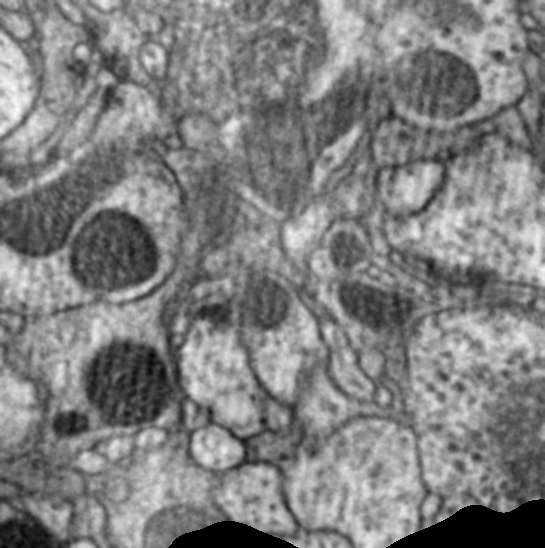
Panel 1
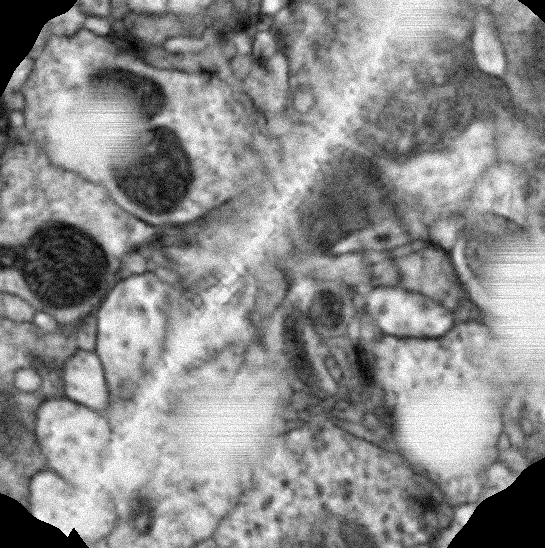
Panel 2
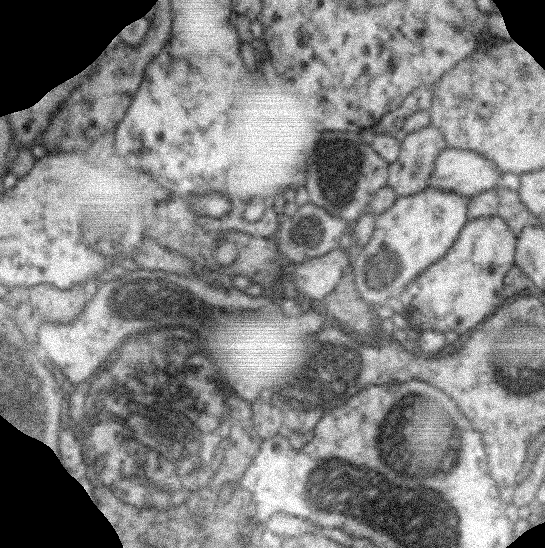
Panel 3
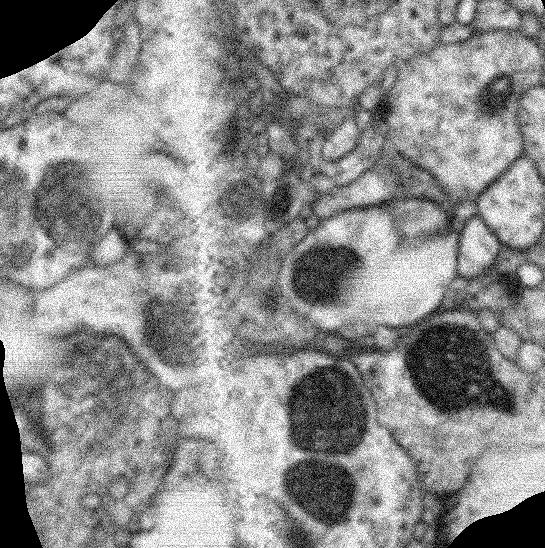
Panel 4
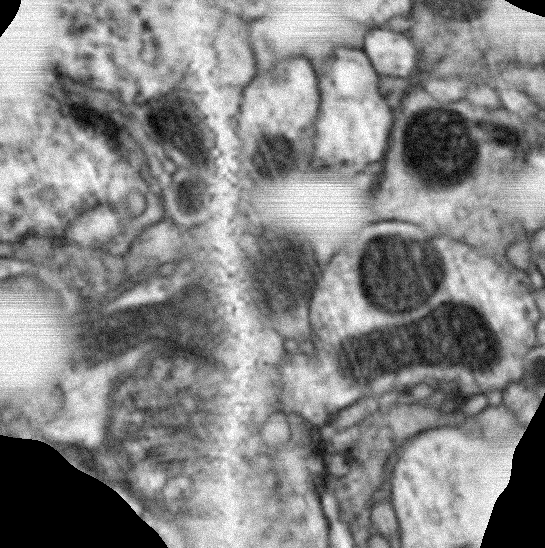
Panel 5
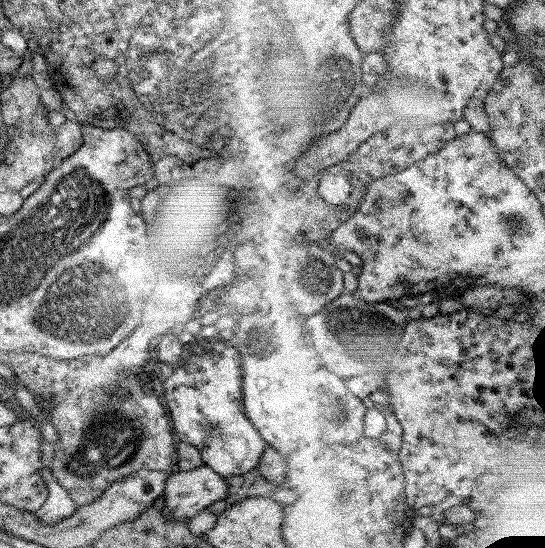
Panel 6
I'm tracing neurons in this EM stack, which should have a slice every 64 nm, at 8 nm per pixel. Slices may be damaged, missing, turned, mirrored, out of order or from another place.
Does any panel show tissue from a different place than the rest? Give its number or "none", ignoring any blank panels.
none

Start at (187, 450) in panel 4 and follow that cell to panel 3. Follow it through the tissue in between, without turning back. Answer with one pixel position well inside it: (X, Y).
(401, 464)

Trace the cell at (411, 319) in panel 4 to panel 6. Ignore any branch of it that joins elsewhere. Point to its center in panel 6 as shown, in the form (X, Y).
(203, 398)

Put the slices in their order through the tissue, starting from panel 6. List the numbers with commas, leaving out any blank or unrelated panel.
6, 3, 5, 1, 2, 4

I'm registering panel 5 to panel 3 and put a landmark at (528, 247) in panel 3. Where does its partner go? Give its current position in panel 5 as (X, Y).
(379, 52)

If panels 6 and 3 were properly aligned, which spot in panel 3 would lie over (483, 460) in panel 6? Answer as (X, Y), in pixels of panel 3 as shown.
(404, 0)

